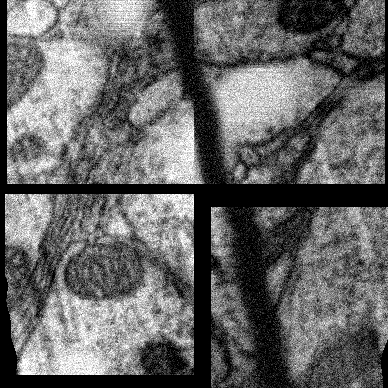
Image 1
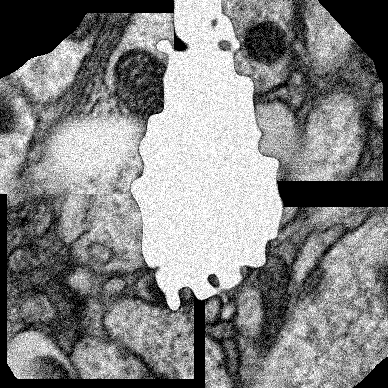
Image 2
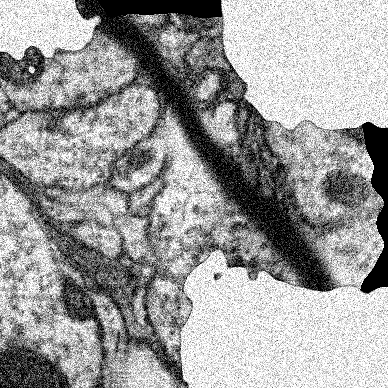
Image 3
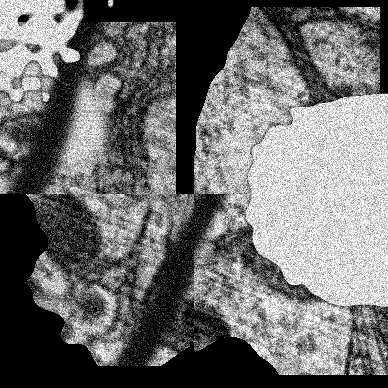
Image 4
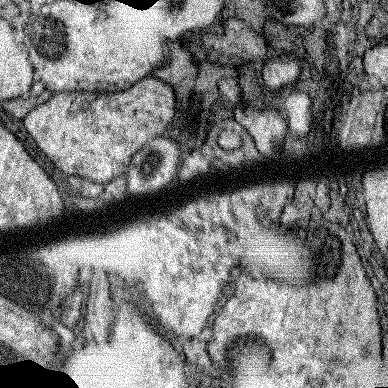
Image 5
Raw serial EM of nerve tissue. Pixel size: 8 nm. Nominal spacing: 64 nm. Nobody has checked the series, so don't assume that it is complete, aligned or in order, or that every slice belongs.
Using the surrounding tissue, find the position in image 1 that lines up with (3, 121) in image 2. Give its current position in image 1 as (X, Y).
(26, 146)

